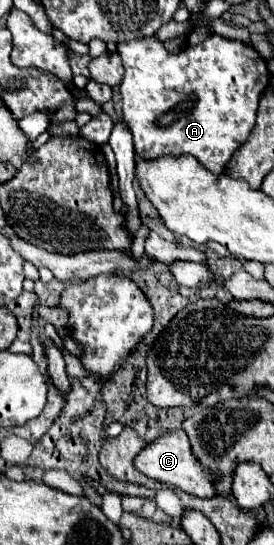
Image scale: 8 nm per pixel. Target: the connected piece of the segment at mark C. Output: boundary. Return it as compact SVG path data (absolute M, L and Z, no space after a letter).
M183 430L179 432L167 432L167 436L159 436L159 440L149 442L133 460L135 470L139 470L141 474L163 482L167 486L173 488L181 488L187 494L199 496L199 498L211 498L215 496L215 490L211 486L211 476L207 472L203 472L203 468L199 466L199 462L193 458L191 454L191 446L187 440L187 434Z

